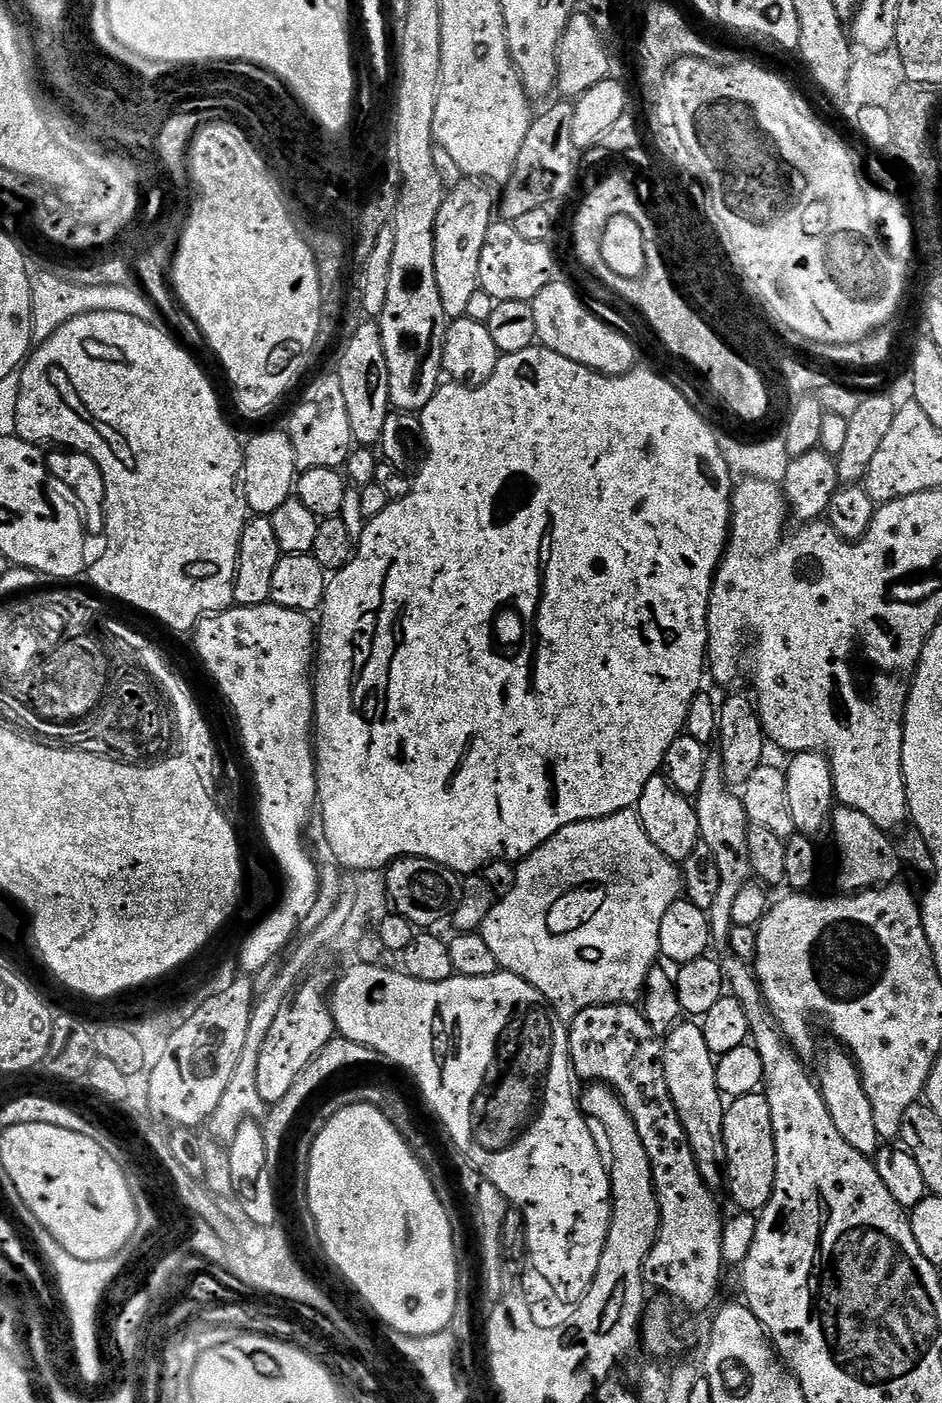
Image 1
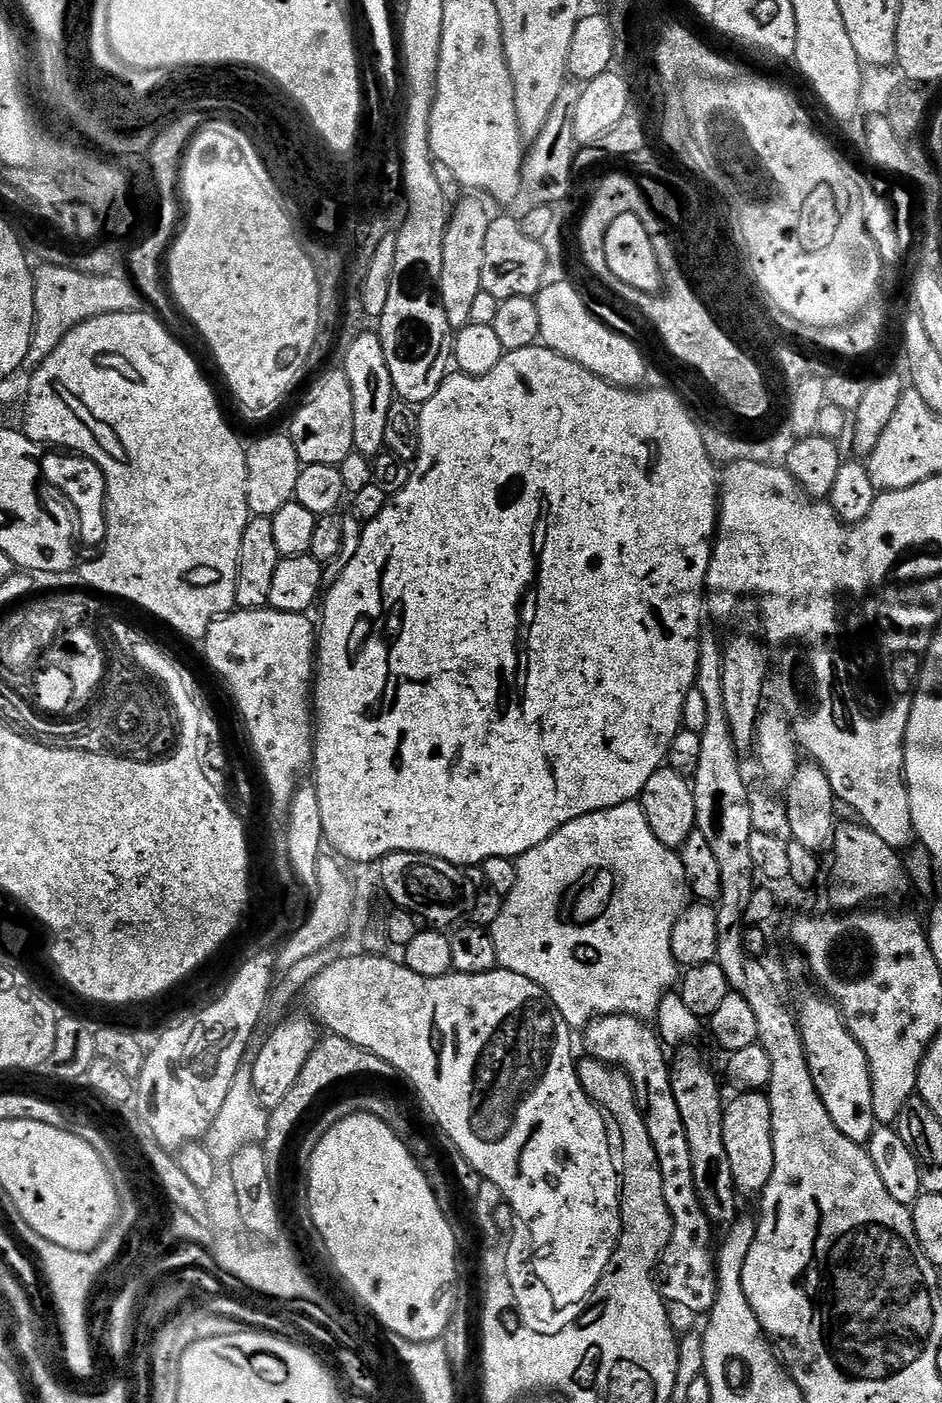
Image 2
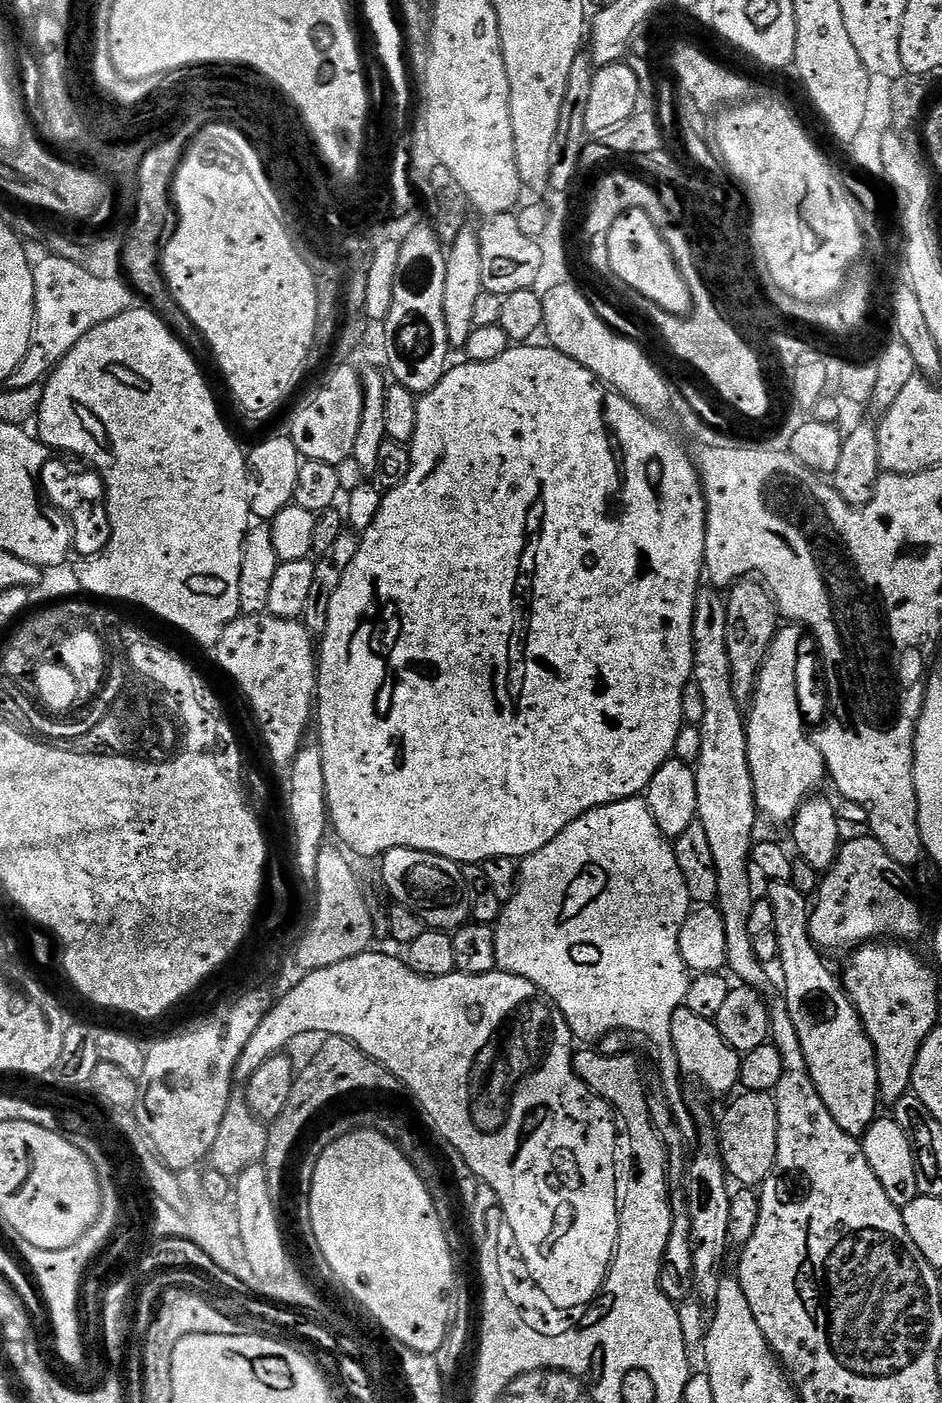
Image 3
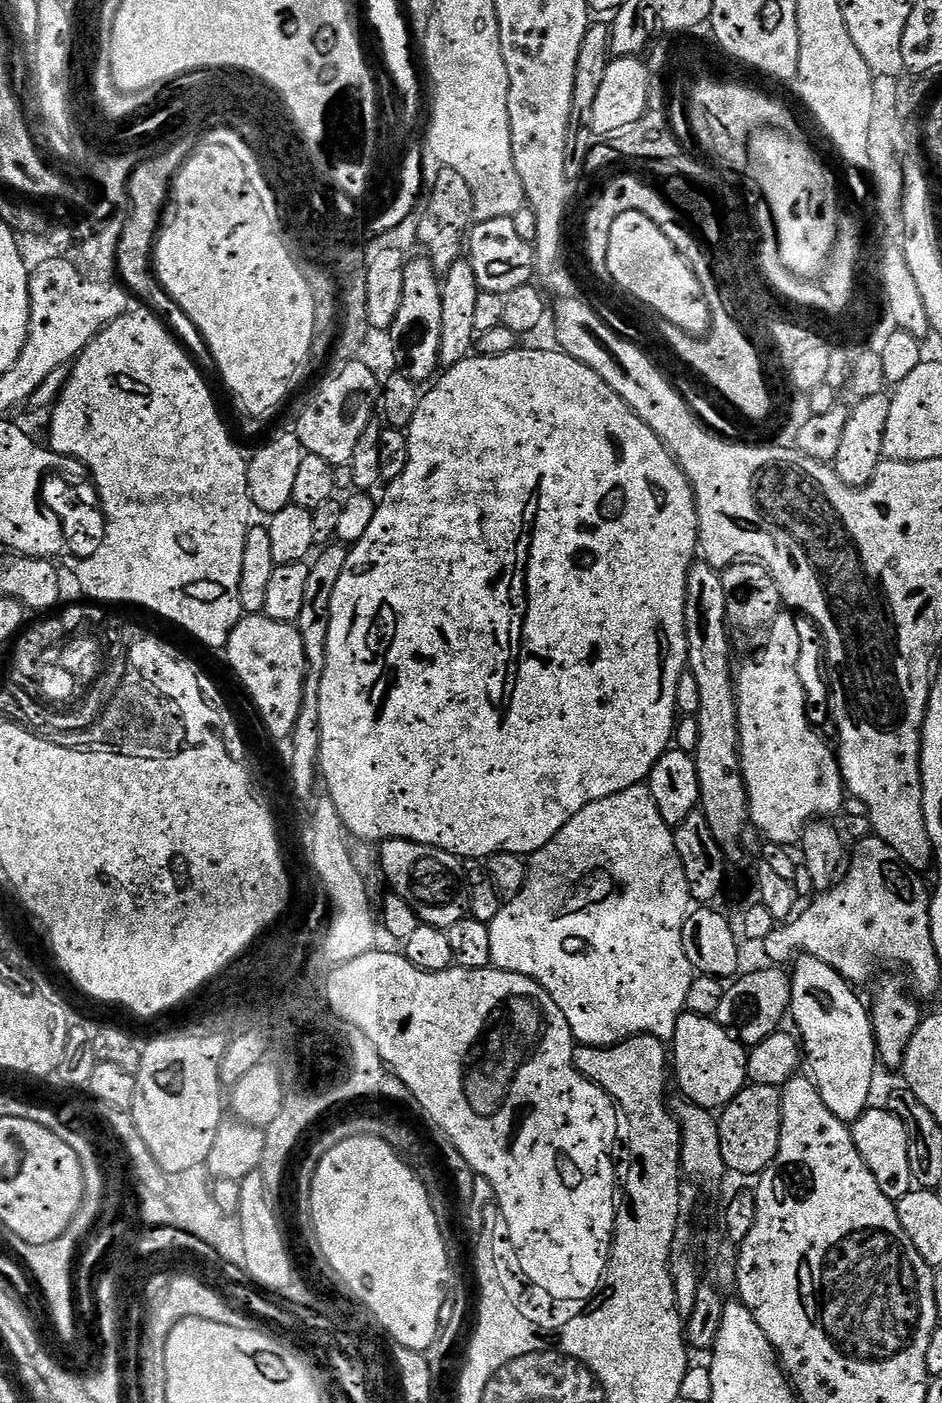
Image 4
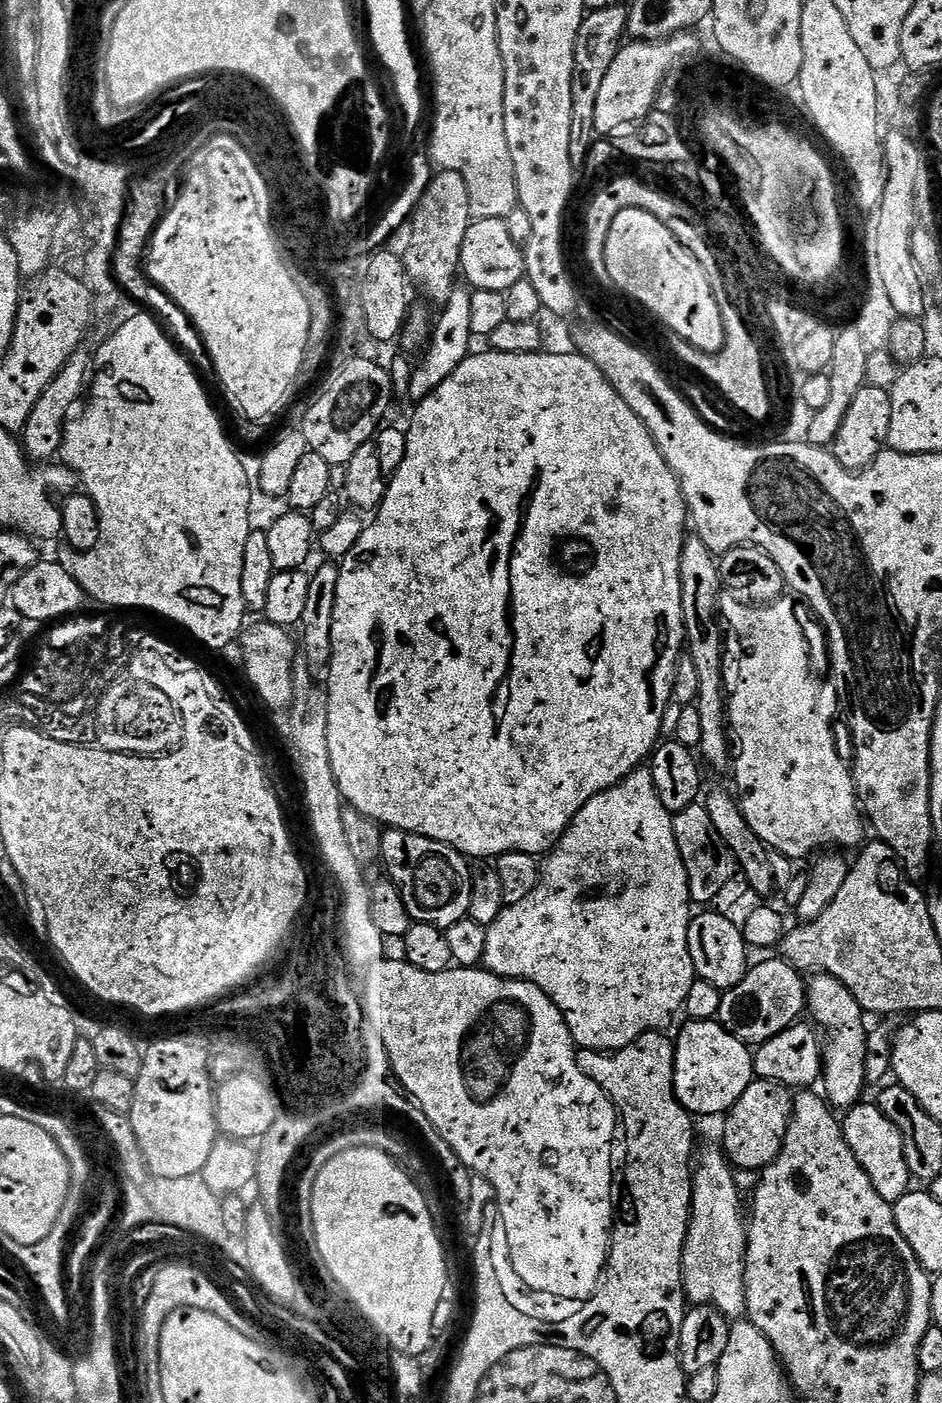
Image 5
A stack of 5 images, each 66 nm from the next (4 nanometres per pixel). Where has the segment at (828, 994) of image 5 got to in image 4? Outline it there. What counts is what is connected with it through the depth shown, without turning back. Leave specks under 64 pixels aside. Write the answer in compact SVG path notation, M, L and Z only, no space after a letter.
M797 956L790 968L790 979L790 1020L796 1023L807 1075L816 1083L830 1114L839 1120L854 1122L873 1103L872 1079L878 1069L878 1053L871 1011L838 970L813 956Z

